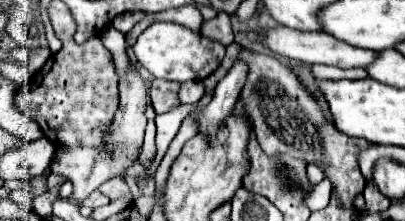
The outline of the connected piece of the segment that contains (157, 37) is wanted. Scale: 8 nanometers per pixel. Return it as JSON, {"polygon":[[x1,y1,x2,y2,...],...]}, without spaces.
{"polygon":[[172,22,150,24,138,36,136,44,132,46,132,52,136,56,136,62,142,64,150,74,162,80,176,80,176,82,204,80,220,66,224,58,224,50,222,46,218,46,218,42,210,42,208,38,202,38,200,34]]}

